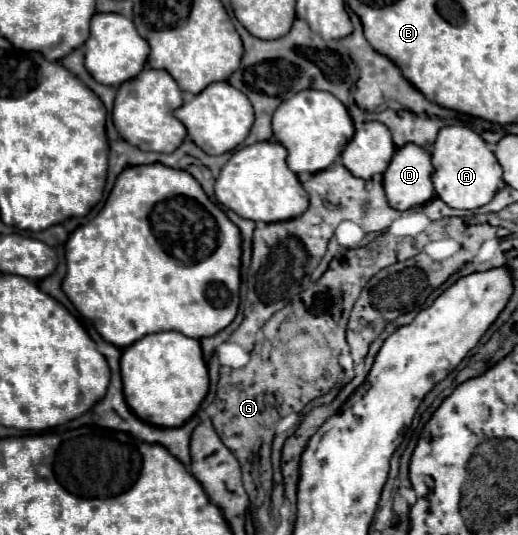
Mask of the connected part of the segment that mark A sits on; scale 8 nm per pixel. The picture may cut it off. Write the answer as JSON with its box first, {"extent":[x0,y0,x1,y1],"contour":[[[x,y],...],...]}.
{"extent":[432,125,502,209],"contour":[[[452,125],[438,133],[432,149],[432,181],[436,195],[454,209],[476,209],[486,205],[502,185],[502,169],[488,143],[468,127]]]}

